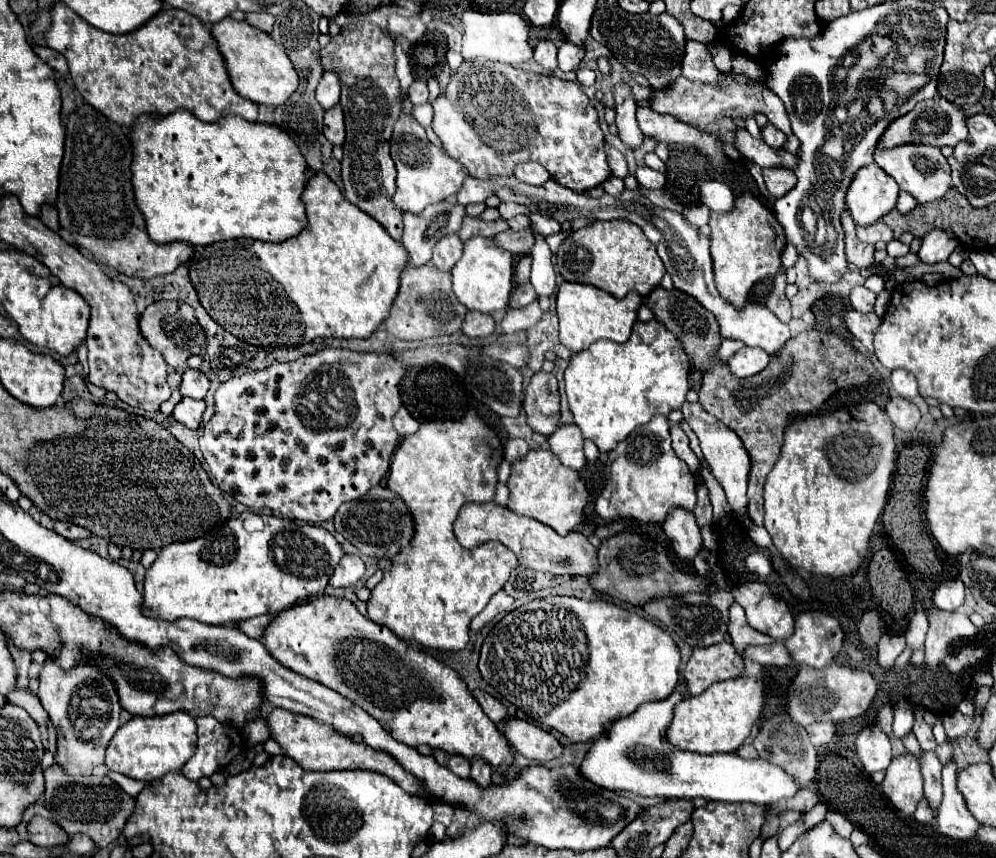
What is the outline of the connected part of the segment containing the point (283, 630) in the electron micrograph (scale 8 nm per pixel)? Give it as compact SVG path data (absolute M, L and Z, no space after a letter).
M318 595L318 599L310 603L284 609L266 627L262 641L266 643L266 649L270 651L270 655L274 655L274 659L286 663L286 667L290 667L292 671L338 691L352 703L358 703L386 731L394 733L400 743L406 743L410 747L428 745L432 749L440 749L450 755L462 755L468 759L482 757L500 775L504 775L514 761L514 753L506 737L484 715L482 707L478 707L478 701L468 691L466 683L452 667L440 663L426 651L396 637L388 627L366 619L348 599Z

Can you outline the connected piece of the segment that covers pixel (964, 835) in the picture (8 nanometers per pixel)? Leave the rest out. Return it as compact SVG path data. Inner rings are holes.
M954 761L946 763L944 771L942 771L944 799L938 809L936 823L938 823L938 831L942 835L946 835L948 839L972 841L972 839L976 839L976 831L980 829L980 823L966 809L962 795L958 795L956 777L958 777L956 763Z

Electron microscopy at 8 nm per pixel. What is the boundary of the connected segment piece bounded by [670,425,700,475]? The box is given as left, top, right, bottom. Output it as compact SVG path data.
M672 425L670 433L672 433L672 449L674 449L674 453L676 453L682 461L686 461L686 465L690 467L690 471L692 471L694 475L698 475L698 473L700 473L700 463L698 463L694 451L692 451L690 445L688 445L688 435L684 433L684 429L682 429L680 425Z

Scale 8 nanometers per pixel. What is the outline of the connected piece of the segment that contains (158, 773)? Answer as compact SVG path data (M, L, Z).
M178 711L170 715L132 717L116 731L114 739L110 741L110 747L106 751L106 765L110 767L110 771L152 783L166 775L168 771L182 769L184 763L194 755L194 751L196 751L196 723L188 713Z

